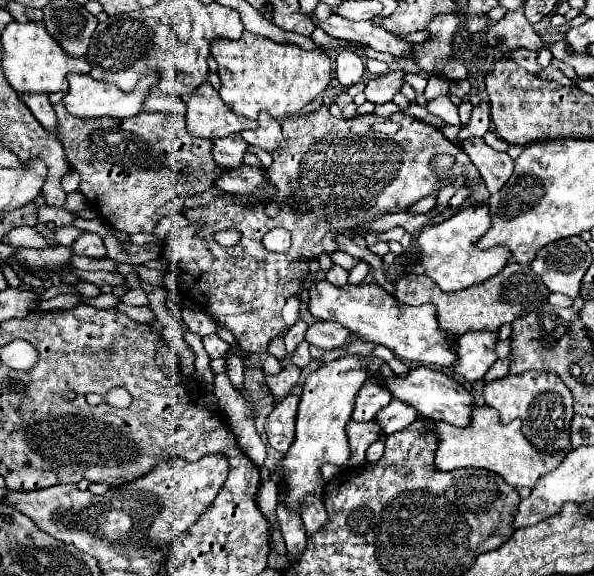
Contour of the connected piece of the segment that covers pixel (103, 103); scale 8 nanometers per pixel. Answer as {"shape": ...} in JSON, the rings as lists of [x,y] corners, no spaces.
{"shape":[[[69,74],[67,76],[69,80],[69,92],[65,94],[65,98],[61,100],[63,106],[67,108],[69,114],[77,116],[77,118],[101,118],[101,116],[111,116],[111,118],[129,118],[129,116],[135,116],[141,112],[141,106],[143,106],[143,100],[145,96],[149,94],[149,88],[155,86],[157,82],[157,76],[151,74],[151,76],[143,76],[139,82],[137,82],[137,88],[135,92],[127,94],[127,92],[121,92],[117,86],[109,84],[109,82],[99,82],[99,80],[93,80],[89,74]]]}

